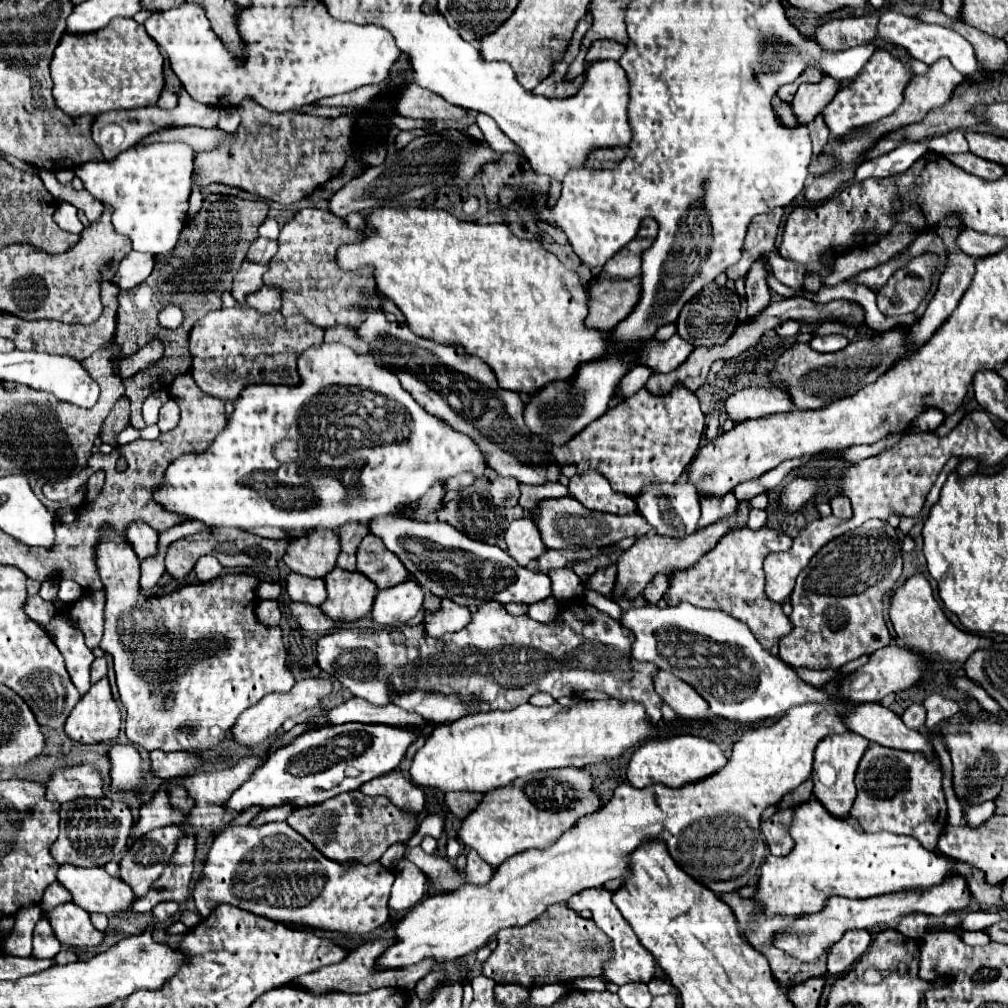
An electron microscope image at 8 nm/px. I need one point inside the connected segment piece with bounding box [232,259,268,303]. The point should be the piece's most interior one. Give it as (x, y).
(249, 278)

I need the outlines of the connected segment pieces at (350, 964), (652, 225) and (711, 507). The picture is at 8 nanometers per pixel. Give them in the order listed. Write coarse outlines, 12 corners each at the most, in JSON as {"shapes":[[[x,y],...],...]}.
{"shapes":[[[374,939],[342,963],[292,981],[310,991],[376,987],[414,989],[436,967],[424,959],[410,967],[380,969],[378,957],[396,939]],[[654,219],[640,223],[636,237],[654,239],[658,231]],[[734,493],[704,497],[698,527],[738,513]]]}

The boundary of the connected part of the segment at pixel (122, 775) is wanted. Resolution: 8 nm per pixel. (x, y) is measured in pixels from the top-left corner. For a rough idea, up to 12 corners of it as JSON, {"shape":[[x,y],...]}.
{"shape":[[112,743],[110,791],[144,787],[142,757],[132,745]]}

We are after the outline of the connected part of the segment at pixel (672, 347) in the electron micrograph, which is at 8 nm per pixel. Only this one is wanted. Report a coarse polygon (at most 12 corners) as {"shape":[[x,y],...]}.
{"shape":[[678,335],[652,341],[642,357],[654,373],[670,373],[694,347]]}

